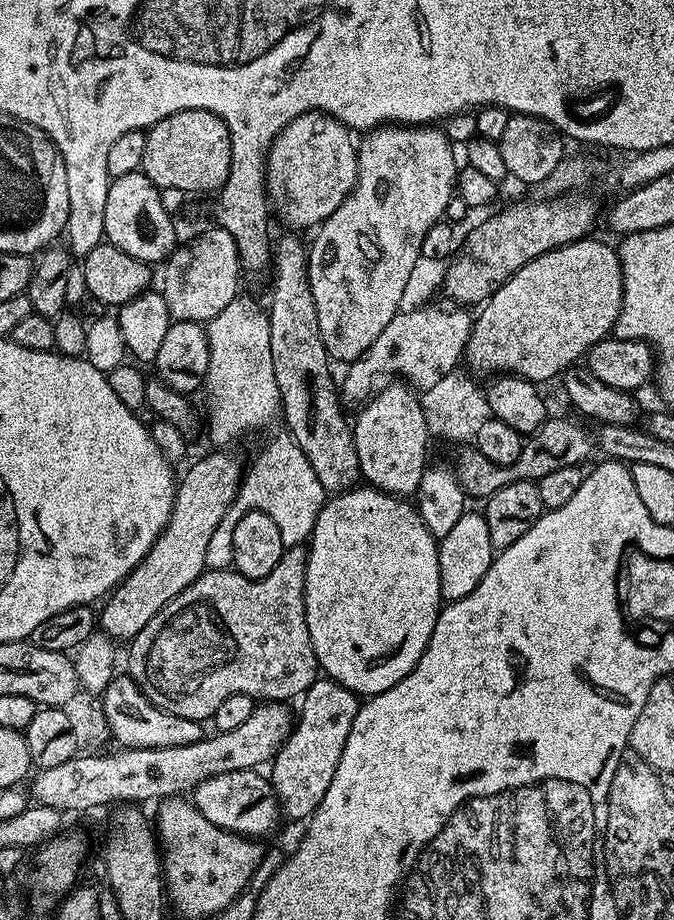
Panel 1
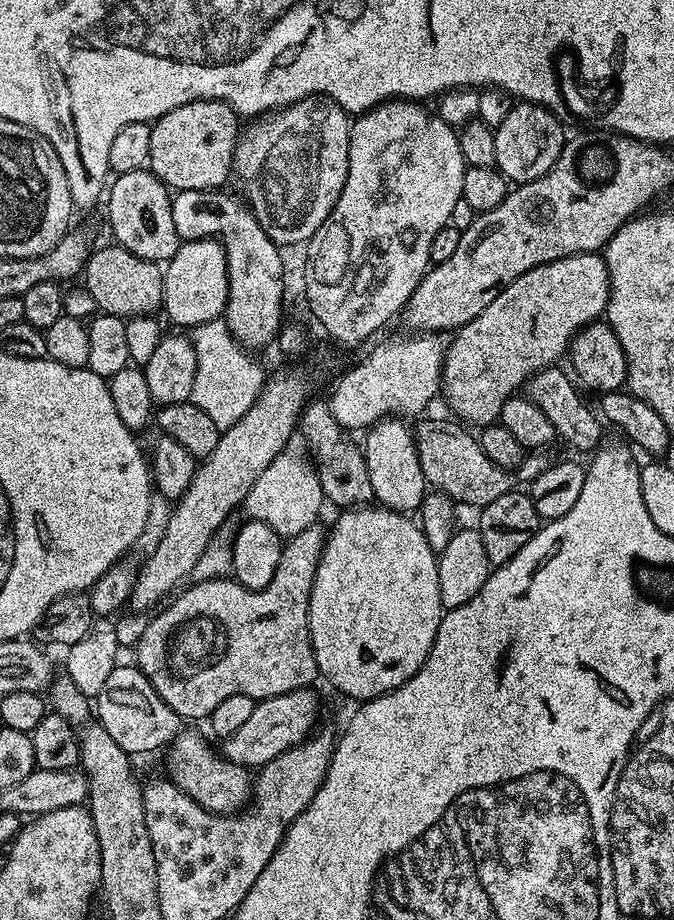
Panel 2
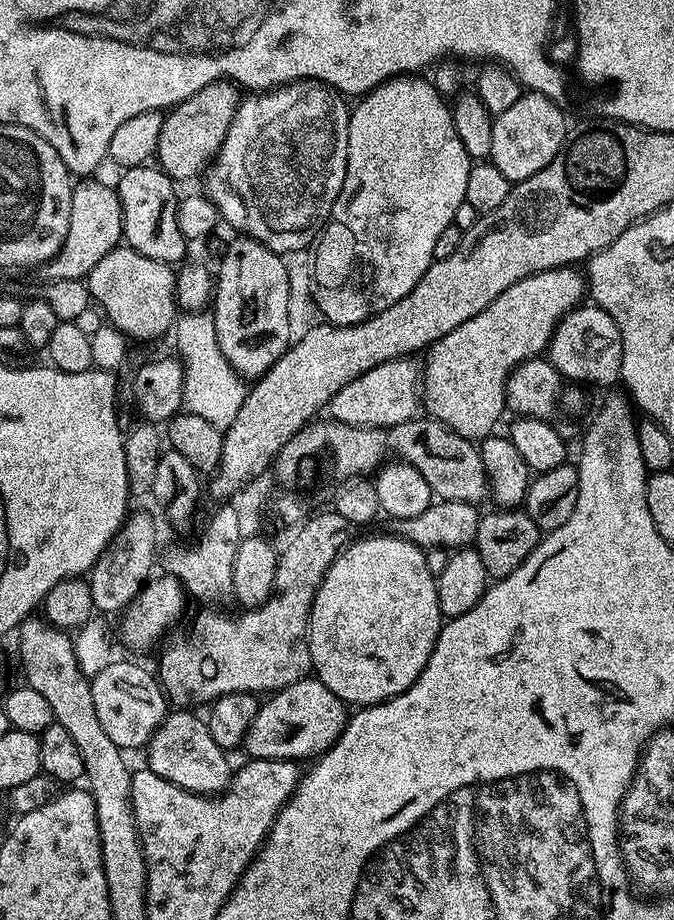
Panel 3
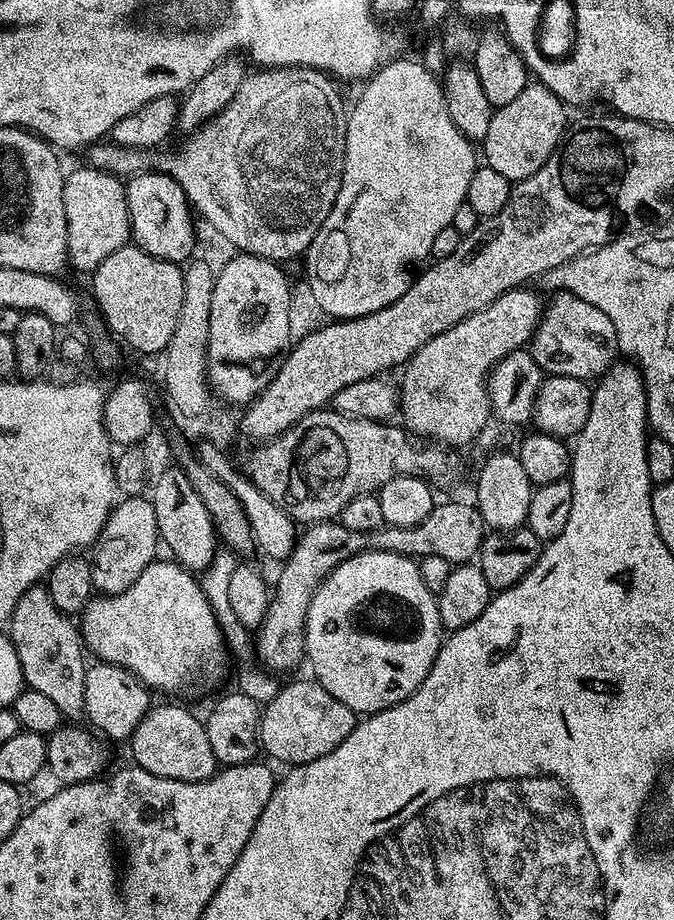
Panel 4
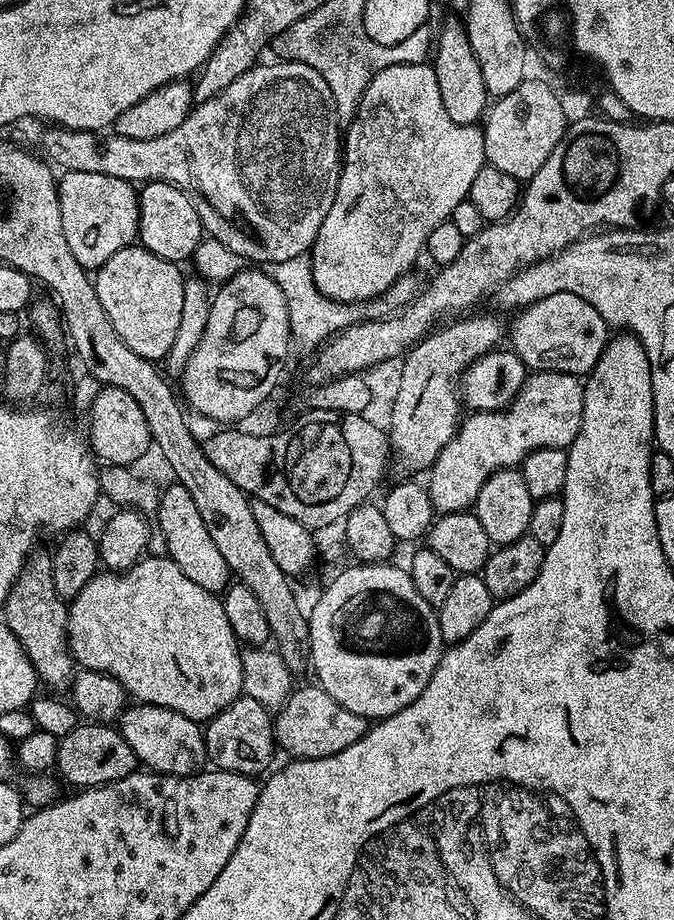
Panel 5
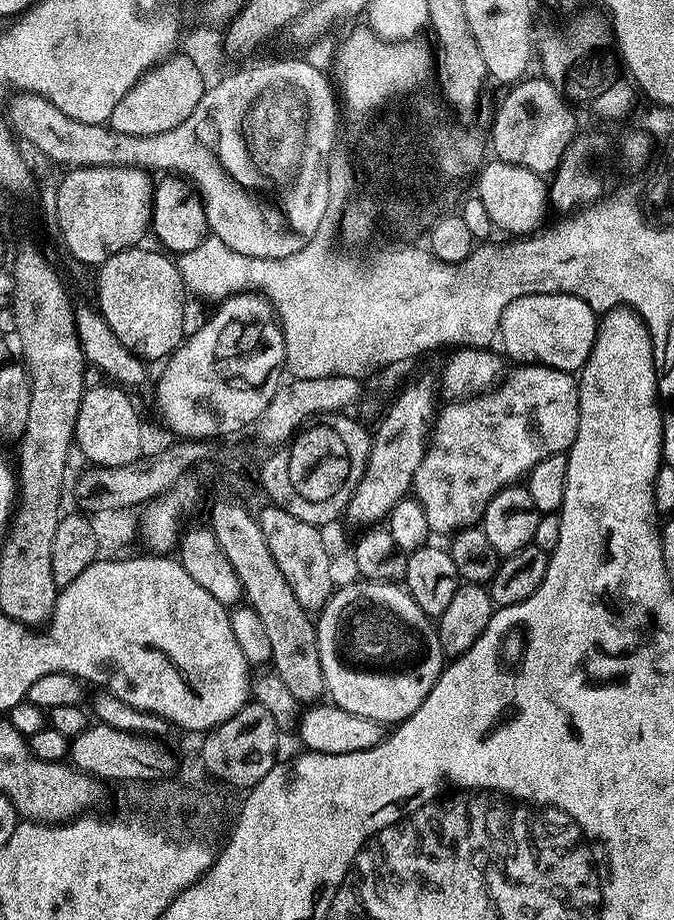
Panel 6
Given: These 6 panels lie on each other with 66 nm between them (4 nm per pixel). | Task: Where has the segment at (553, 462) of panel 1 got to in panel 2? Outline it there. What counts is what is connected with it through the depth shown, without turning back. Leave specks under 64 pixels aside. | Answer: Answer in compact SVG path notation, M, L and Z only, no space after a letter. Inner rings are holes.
M424 418L420 422L420 425L415 425L414 435L418 462L422 466L425 481L435 491L445 492L457 505L469 504L473 510L485 508L490 502L494 502L494 498L502 498L502 494L513 491L517 485L531 485L532 480L538 478L538 474L542 474L542 470L546 470L550 463L549 457L544 457L543 451L532 450L520 461L519 466L509 470L486 458L479 439L473 433L471 436L468 433L471 431L463 423L451 424L452 420L448 418Z

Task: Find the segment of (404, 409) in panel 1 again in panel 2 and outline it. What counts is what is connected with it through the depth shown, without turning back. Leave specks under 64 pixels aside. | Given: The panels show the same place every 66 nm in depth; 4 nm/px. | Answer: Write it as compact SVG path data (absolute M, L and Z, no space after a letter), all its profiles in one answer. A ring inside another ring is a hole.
M389 418L373 424L371 428L363 433L364 444L362 451L366 460L366 469L369 471L370 483L373 487L375 499L383 507L392 509L393 512L412 514L420 507L420 503L426 495L426 481L422 474L422 466L418 462L418 450L416 449L416 438L411 427L407 428L405 421L400 418Z

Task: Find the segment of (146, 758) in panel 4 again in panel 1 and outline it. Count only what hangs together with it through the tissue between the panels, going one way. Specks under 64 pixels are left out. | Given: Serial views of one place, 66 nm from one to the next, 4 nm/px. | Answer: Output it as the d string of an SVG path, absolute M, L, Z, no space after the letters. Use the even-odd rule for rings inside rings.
M243 768L230 774L206 778L192 789L191 803L196 805L206 822L214 822L214 826L222 830L249 838L264 838L267 832L275 830L276 823L282 820L282 813L271 779L267 775L259 776L260 774L259 771Z

